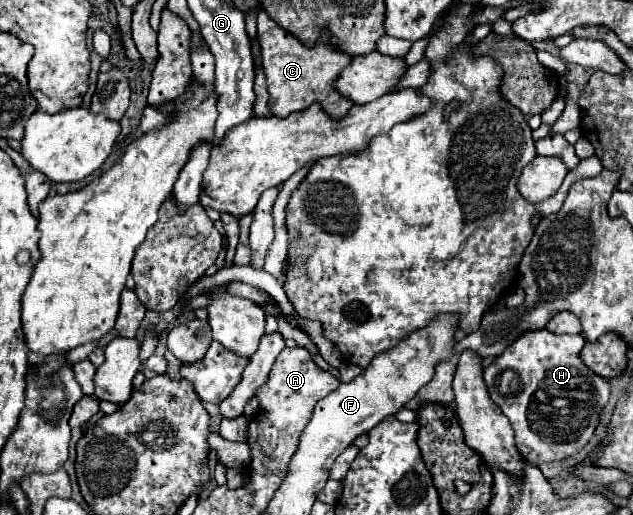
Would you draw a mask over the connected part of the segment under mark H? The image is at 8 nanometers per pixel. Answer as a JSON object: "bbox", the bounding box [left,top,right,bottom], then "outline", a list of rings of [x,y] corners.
{"bbox":[483,329,609,465],"outline":[[[531,329],[523,331],[515,339],[515,343],[507,345],[505,351],[497,359],[493,359],[491,365],[485,367],[483,379],[487,383],[489,395],[509,419],[515,431],[515,443],[519,453],[533,465],[561,461],[577,453],[591,439],[599,423],[599,413],[609,401],[607,381],[589,371],[579,359],[579,351],[583,349],[583,345],[585,339],[581,335],[555,335],[547,329]]]}

